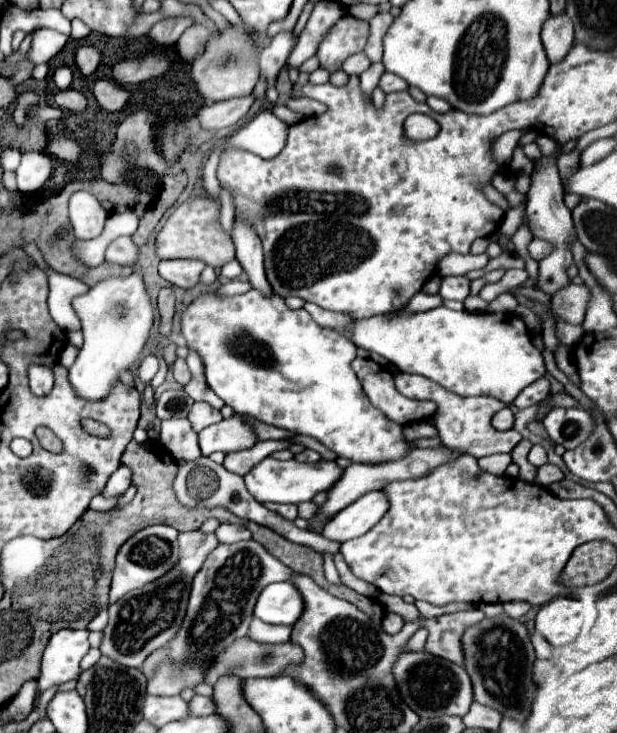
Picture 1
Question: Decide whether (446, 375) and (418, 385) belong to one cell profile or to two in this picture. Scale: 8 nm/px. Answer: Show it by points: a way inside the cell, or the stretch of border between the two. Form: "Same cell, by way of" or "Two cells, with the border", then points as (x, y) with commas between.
Two cells, with the border (398, 370), (405, 373), (423, 375), (423, 377), (435, 381), (435, 383), (444, 387), (447, 391), (462, 395), (463, 397), (486, 395), (496, 399)

